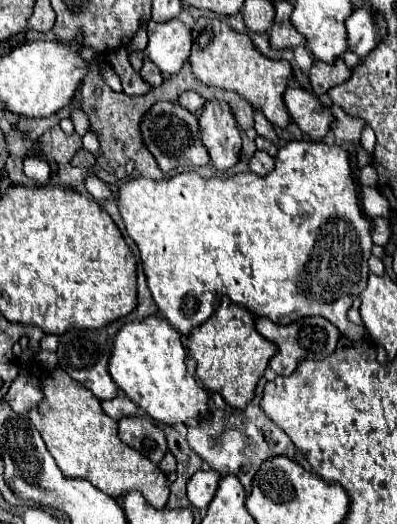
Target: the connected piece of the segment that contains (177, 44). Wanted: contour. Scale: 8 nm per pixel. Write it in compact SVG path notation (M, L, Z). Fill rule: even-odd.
M172 19L166 23L148 21L148 59L164 73L178 73L188 61L192 47L190 29L180 21Z

